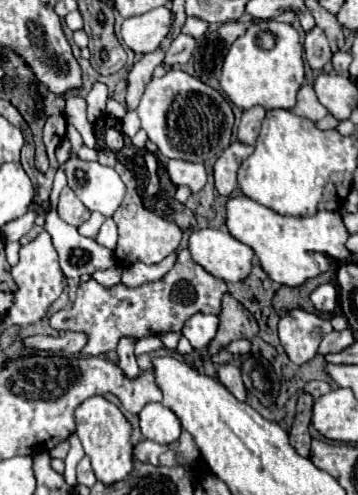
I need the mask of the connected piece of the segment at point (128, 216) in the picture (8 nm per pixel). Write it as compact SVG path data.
M117 163L115 169L121 175L123 183L127 185L127 195L123 199L123 205L113 215L113 221L117 223L117 229L119 229L119 241L117 241L115 257L121 265L131 265L135 261L143 261L147 265L159 263L161 259L165 259L167 255L171 255L179 247L181 229L174 222L163 219L163 217L157 217L155 213L151 213L143 207L141 197L137 195L137 183L135 183L135 175L131 169L127 169L123 163Z

